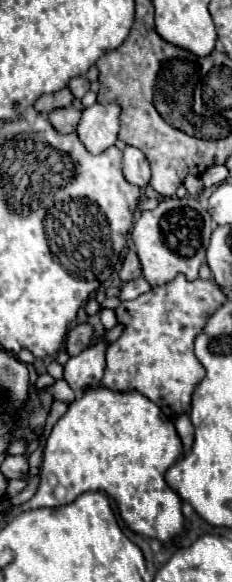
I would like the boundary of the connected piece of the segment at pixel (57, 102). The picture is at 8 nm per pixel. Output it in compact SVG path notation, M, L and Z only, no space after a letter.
M63 88L61 92L41 96L41 98L35 102L35 110L37 110L37 112L53 112L53 110L57 110L57 108L67 108L67 106L71 106L71 102L73 102L73 94L69 92L69 88Z

